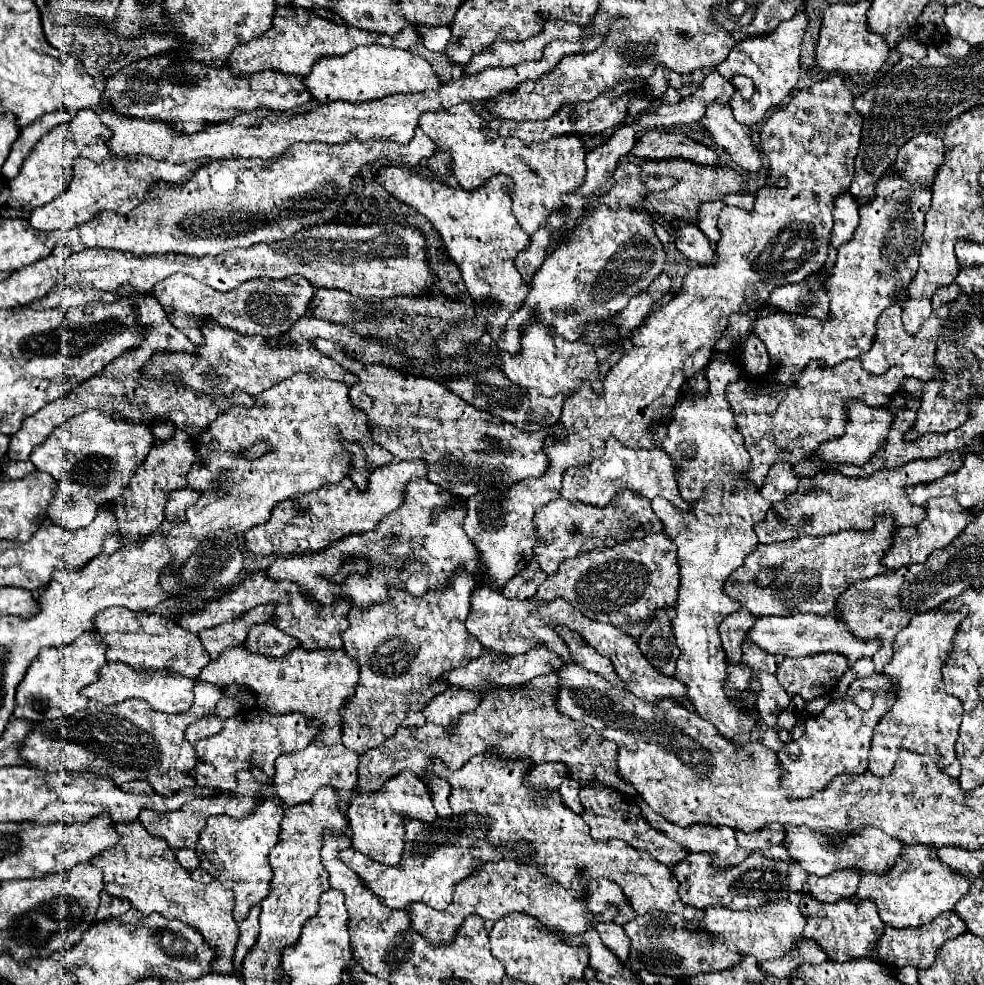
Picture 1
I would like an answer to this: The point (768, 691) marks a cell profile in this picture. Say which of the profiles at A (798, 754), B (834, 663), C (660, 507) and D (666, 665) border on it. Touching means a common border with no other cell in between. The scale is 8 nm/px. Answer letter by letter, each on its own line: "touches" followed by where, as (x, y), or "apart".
A: apart
B: touches (781, 686)
C: touches (758, 712)
D: apart

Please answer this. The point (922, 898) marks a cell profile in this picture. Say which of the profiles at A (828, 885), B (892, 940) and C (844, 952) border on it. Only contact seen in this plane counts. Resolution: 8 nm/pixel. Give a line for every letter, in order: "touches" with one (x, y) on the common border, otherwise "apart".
A: touches (857, 884)
B: touches (920, 925)
C: touches (875, 905)

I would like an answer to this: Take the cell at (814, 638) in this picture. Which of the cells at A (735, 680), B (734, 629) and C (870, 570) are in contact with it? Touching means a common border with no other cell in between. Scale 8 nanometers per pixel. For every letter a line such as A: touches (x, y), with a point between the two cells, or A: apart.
A: apart
B: touches (749, 628)
C: touches (793, 615)

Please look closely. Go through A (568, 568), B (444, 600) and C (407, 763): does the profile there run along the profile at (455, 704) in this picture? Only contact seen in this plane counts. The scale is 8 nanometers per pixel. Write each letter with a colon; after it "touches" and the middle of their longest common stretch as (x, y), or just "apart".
A: apart
B: touches (428, 701)
C: touches (459, 717)

